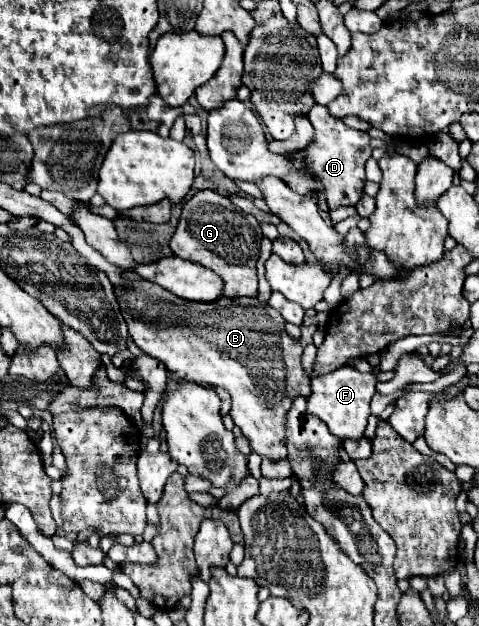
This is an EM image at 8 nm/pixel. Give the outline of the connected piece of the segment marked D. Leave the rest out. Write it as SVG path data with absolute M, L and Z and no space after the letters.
M228 99L222 107L212 109L208 115L208 151L214 165L230 179L260 183L262 177L274 175L298 193L324 191L328 209L334 211L342 205L356 205L364 185L364 163L370 159L370 137L366 131L356 131L344 125L342 119L332 117L328 107L314 105L308 113L316 135L304 153L276 155L268 151L262 125L252 109L238 99Z

